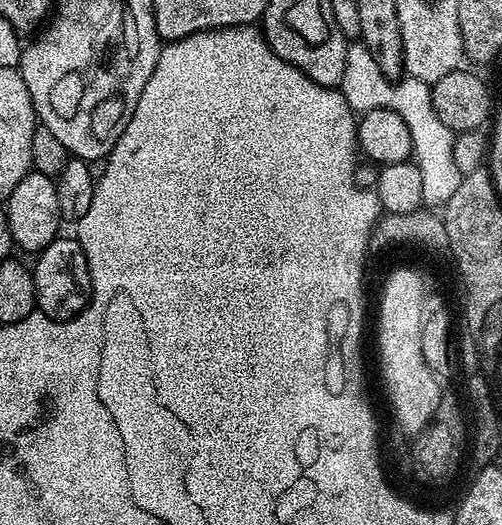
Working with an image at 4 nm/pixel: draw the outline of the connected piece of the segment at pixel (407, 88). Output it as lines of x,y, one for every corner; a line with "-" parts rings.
352,41
347,44
344,75
338,87
345,95
345,101
356,113
372,109
388,109
396,111
404,119
413,139
412,157
423,176
424,203
430,207
445,206
462,182
464,174
458,169
454,160
453,145
456,134
454,130
445,127
436,113
429,82
409,75
398,80
386,77
366,45
361,41

